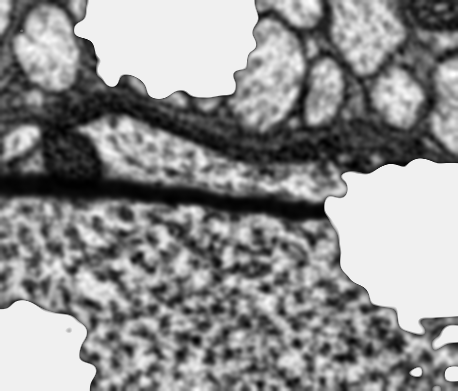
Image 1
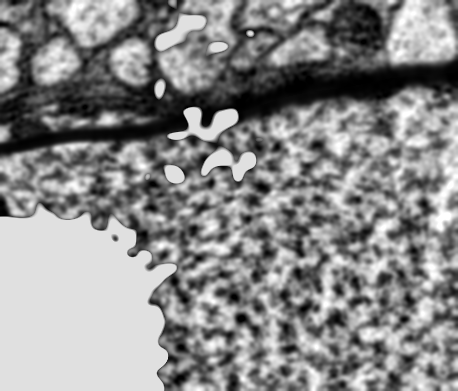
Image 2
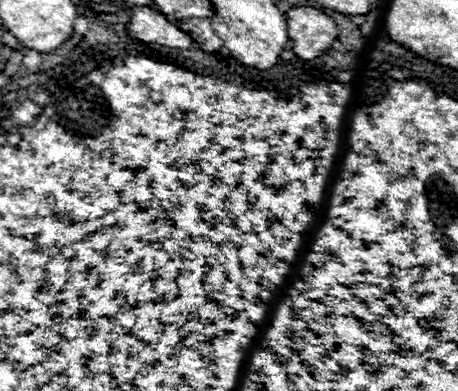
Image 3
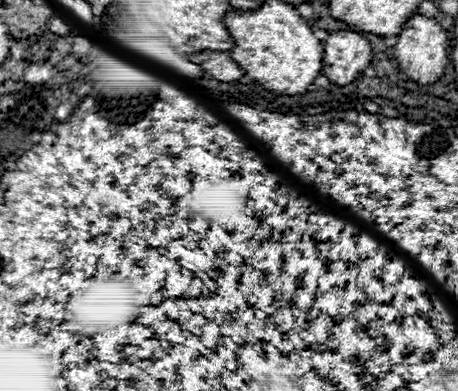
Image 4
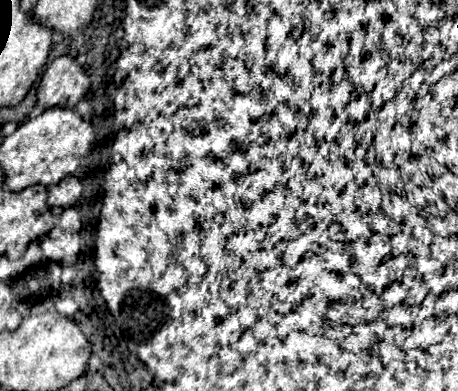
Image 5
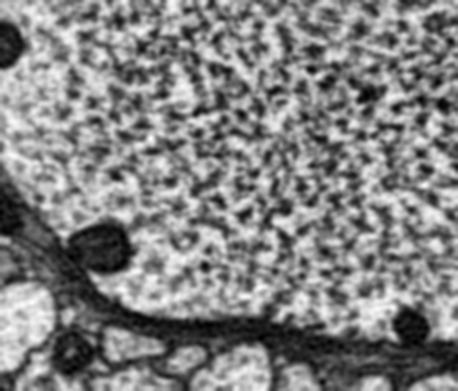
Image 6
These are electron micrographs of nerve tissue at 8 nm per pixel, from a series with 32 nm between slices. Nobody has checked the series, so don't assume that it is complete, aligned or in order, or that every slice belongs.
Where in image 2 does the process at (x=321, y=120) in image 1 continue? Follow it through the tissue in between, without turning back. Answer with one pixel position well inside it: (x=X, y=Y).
(x=131, y=61)

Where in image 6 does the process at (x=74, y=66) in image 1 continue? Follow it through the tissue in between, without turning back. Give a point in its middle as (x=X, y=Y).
(x=10, y=322)

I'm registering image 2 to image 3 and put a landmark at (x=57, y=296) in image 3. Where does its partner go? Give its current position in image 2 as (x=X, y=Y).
(x=404, y=277)

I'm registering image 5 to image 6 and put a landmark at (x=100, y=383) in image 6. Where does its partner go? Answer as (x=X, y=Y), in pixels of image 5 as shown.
(x=15, y=250)

